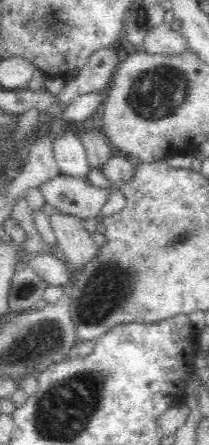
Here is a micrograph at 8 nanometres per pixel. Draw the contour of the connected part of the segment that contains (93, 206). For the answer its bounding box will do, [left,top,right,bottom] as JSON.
[38,171,109,220]

